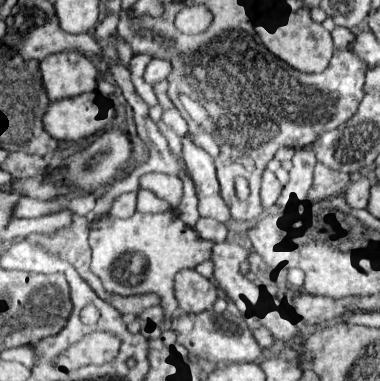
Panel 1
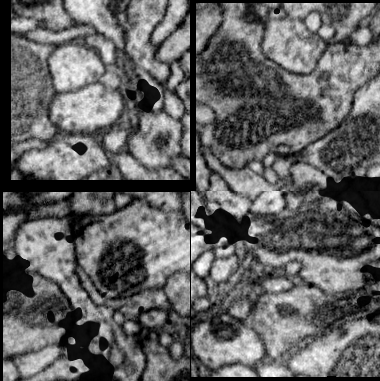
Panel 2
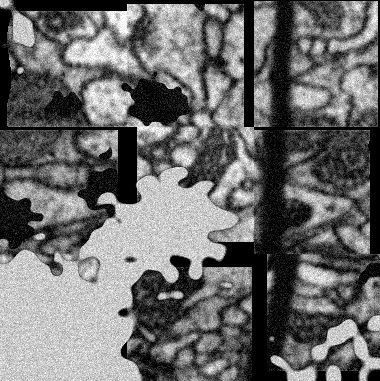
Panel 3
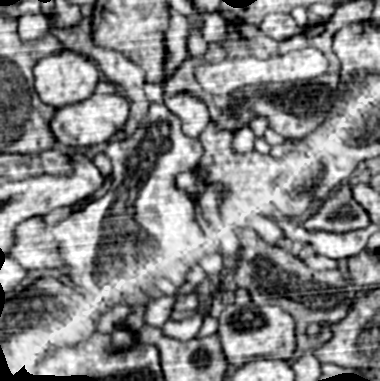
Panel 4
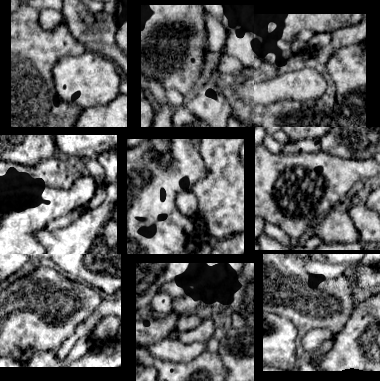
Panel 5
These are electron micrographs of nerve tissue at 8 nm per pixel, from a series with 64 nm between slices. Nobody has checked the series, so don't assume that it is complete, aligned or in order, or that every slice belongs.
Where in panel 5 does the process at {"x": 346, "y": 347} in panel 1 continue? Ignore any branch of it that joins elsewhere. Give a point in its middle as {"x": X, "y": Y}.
{"x": 372, "y": 338}

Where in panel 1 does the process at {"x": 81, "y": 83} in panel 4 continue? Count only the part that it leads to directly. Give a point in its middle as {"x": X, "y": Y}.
{"x": 65, "y": 75}

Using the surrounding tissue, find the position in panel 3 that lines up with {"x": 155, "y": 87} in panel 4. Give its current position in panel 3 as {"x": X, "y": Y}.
{"x": 205, "y": 110}

